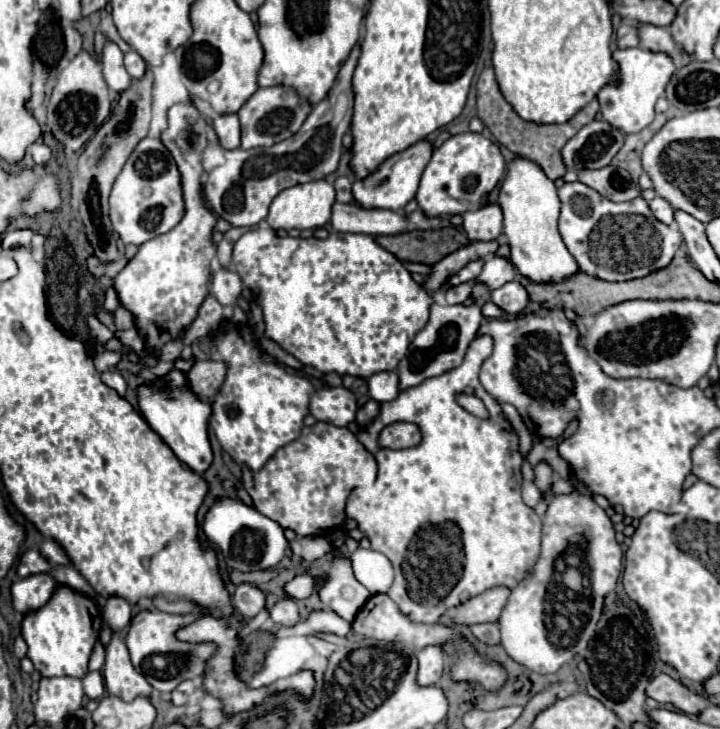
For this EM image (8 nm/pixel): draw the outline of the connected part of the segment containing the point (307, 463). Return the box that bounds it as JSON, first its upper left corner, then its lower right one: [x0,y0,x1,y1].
[243,423,377,537]

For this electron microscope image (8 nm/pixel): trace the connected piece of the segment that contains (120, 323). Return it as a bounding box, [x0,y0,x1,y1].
[115,305,135,329]

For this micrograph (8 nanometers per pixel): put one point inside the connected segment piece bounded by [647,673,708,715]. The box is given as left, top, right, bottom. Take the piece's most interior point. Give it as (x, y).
(663, 688)

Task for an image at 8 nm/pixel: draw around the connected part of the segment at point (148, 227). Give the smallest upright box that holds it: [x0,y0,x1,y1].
[109,137,185,245]

